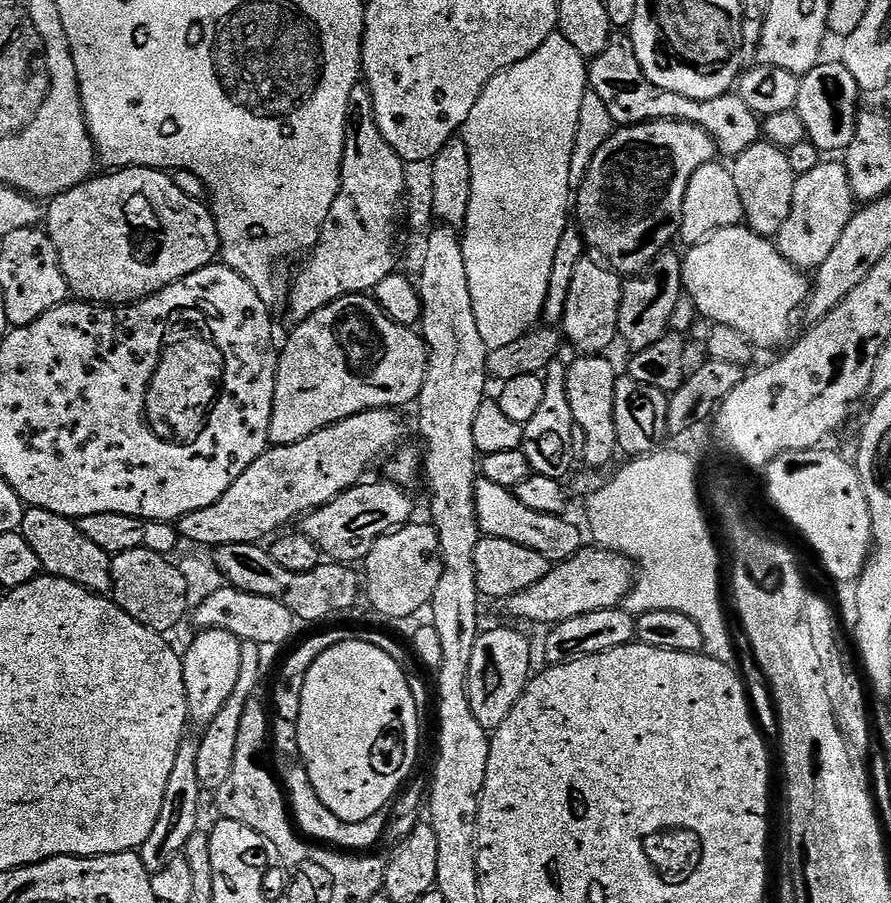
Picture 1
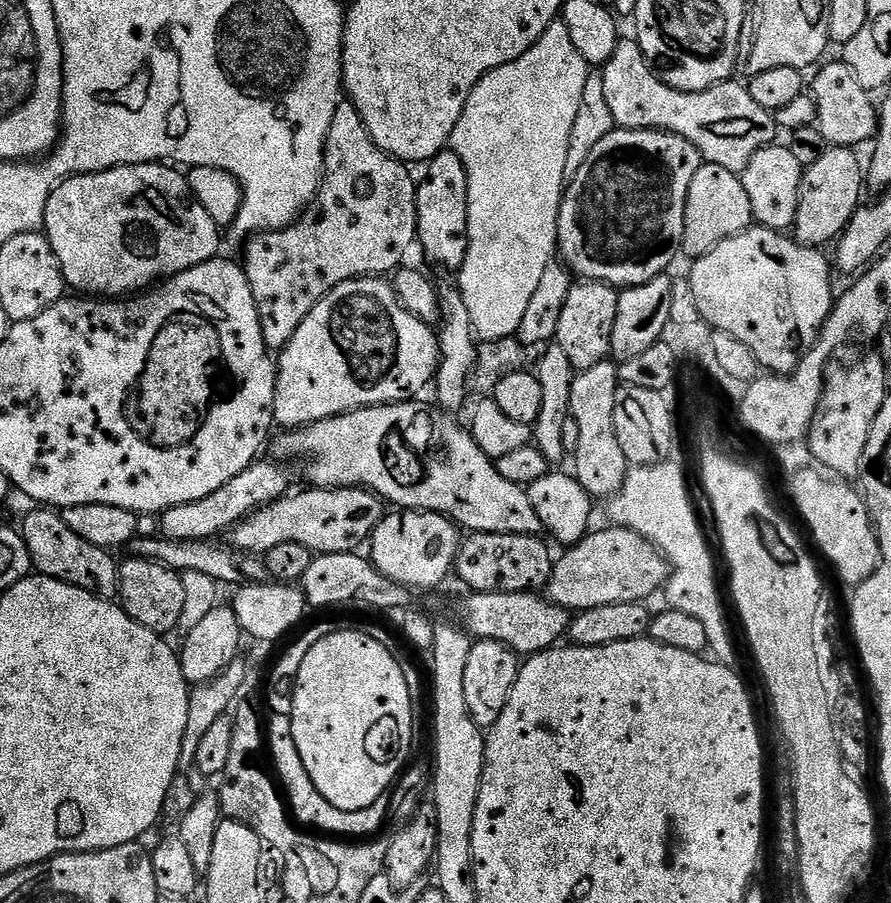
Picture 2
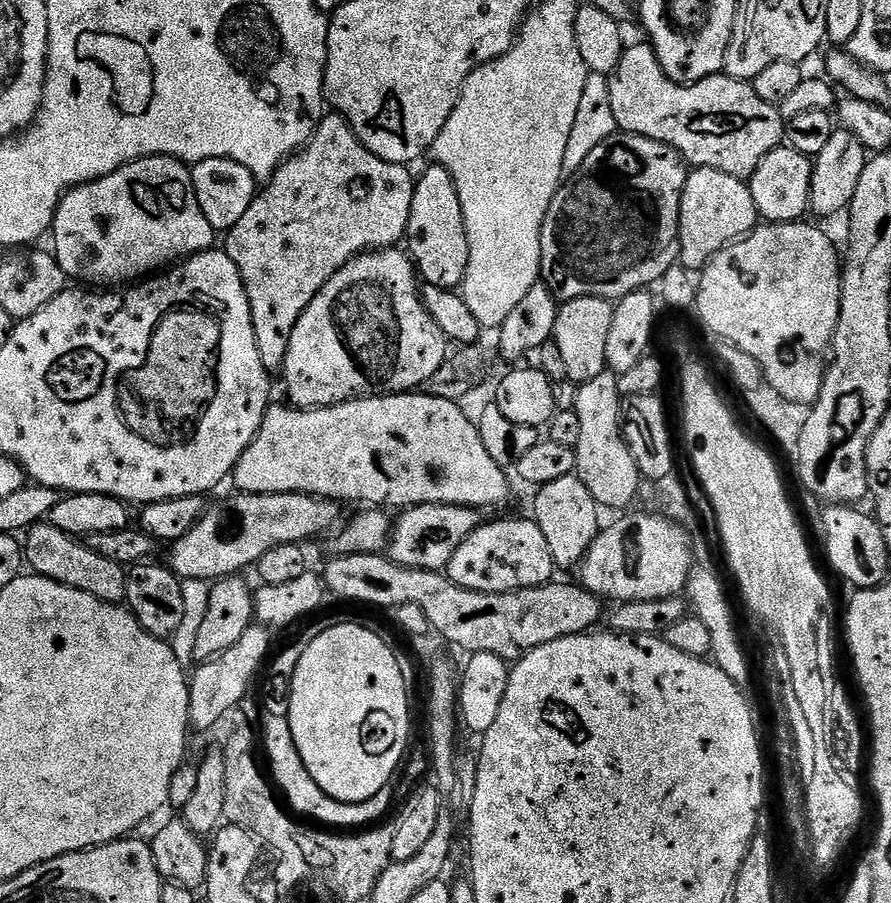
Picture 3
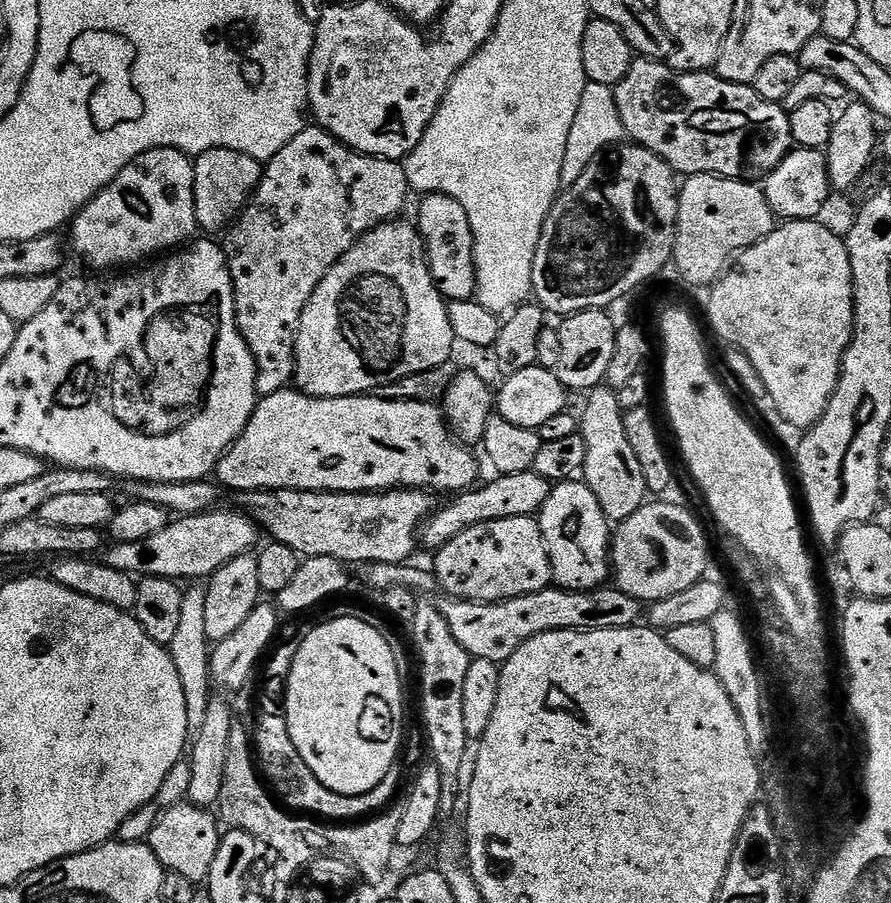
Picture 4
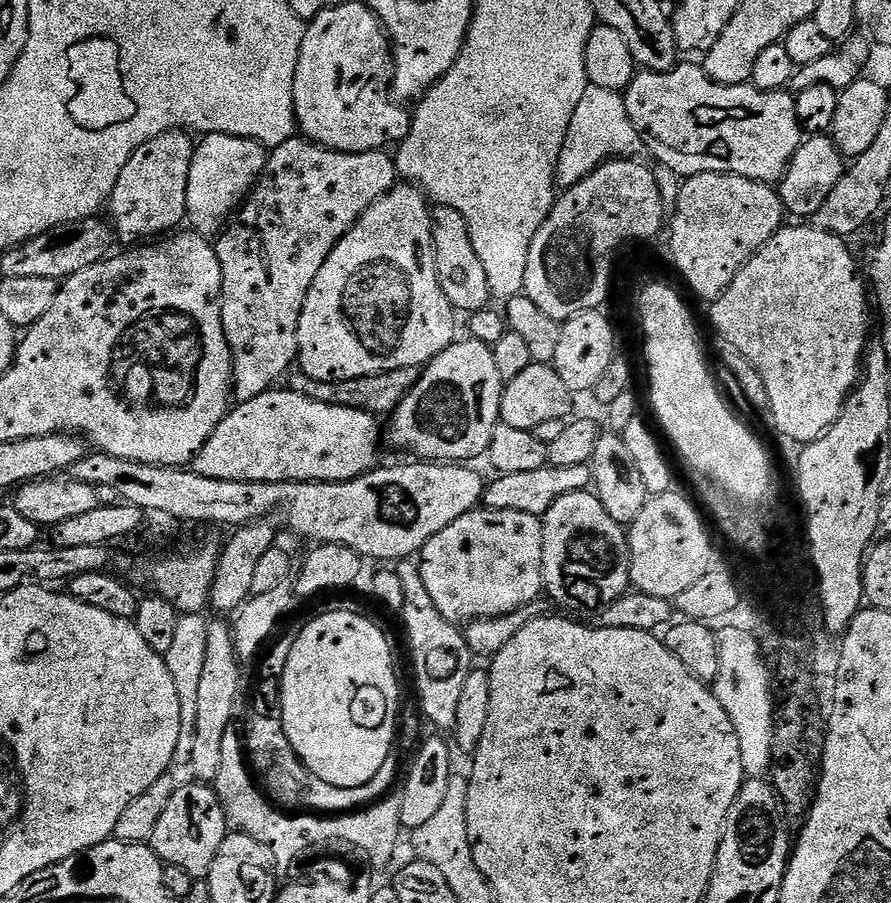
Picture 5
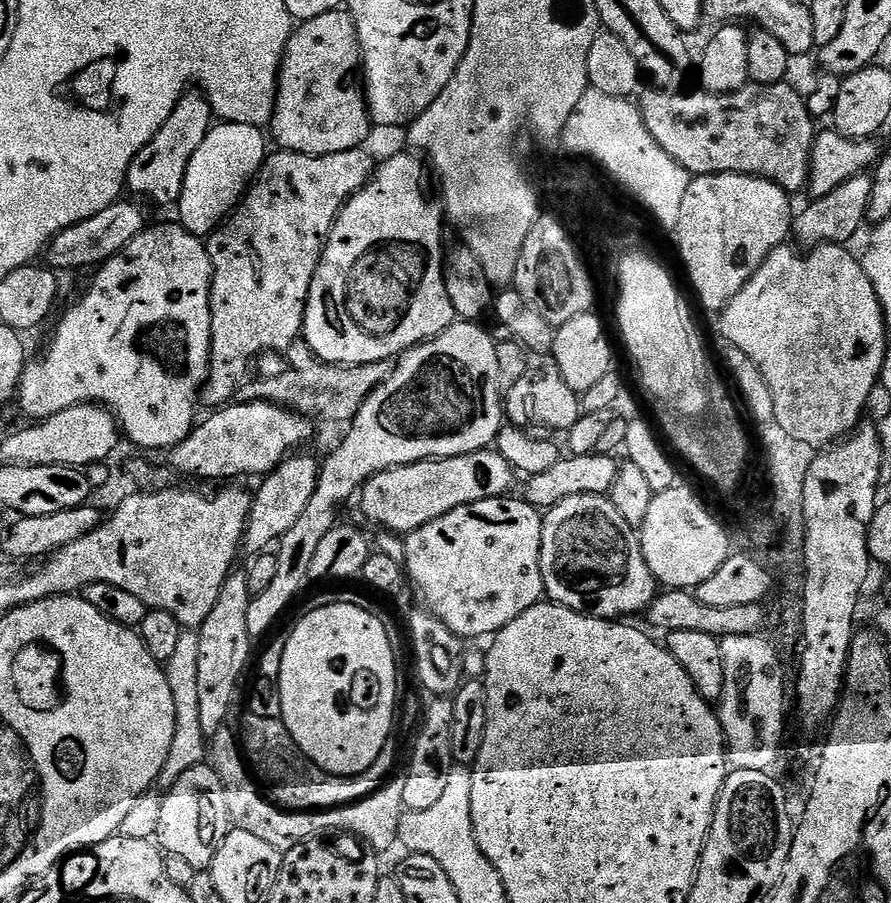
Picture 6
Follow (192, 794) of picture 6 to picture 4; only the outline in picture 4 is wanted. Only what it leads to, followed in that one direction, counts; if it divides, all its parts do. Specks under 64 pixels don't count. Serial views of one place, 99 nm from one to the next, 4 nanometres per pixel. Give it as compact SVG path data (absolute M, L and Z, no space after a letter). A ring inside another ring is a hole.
M191 802L175 804L159 817L146 843L165 870L182 874L182 878L190 878L192 884L200 886L208 879L210 866L214 866L214 854L220 845L222 832L216 829L216 824L217 817L207 808L199 808Z

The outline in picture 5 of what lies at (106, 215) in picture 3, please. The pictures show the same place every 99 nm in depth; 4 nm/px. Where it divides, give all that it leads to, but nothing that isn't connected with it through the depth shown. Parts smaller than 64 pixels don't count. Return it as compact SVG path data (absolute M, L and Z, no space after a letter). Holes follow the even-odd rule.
M184 130L158 134L158 138L146 142L142 146L138 146L138 150L134 150L130 162L126 162L126 166L118 178L118 186L114 186L111 200L106 205L107 211L112 211L110 220L114 225L115 235L119 239L121 236L124 240L132 240L128 242L144 242L149 238L163 237L165 234L179 229L185 223L188 215L186 186L190 182L190 162L195 153L196 144L193 137Z

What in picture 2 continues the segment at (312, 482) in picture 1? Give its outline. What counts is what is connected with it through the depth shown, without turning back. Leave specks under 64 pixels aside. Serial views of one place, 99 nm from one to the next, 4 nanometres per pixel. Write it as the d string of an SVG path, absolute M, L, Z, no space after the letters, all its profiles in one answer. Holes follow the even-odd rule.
M271 459L263 460L251 464L242 474L238 474L238 478L230 478L226 486L218 486L214 494L206 494L206 498L198 498L198 502L186 502L182 506L174 506L159 513L159 535L174 542L211 541L212 536L220 536L224 531L225 535L235 528L251 512L257 512L267 504L272 504L283 496L289 495L288 472L284 469L287 467Z

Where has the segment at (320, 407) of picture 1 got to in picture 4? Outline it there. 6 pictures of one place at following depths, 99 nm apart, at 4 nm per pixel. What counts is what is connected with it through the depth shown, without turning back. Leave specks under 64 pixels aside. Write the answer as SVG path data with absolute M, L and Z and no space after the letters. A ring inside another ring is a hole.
M404 218L389 220L371 228L322 278L318 290L314 290L296 332L294 384L307 396L322 398L372 394L408 375L422 374L446 363L455 339L448 305L432 281L420 229L415 223L407 224Z

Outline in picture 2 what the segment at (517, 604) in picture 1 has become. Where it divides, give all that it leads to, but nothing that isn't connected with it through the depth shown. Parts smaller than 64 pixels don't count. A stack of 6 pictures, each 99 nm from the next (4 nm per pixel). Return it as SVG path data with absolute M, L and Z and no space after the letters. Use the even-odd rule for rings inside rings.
M607 526L601 532L589 531L577 544L571 545L564 557L557 559L546 585L546 595L573 613L594 606L610 606L618 602L647 601L663 589L670 579L670 565L664 553L646 538L629 528Z

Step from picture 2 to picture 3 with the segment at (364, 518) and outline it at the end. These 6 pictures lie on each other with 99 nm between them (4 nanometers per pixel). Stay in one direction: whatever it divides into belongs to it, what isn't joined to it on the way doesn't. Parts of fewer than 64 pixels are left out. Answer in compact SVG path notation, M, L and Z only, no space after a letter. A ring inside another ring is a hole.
M246 492L243 494L233 495L233 500L228 500L224 504L224 508L209 507L205 511L204 517L196 523L190 530L190 534L182 534L182 538L171 541L168 552L168 560L166 559L167 567L171 568L181 580L207 580L215 582L224 579L225 576L234 576L243 573L243 568L251 569L262 558L262 554L267 554L274 546L282 546L283 544L298 544L303 545L304 540L312 540L319 532L324 532L336 519L340 516L341 505L339 503L325 500L318 496L304 496L301 492L275 492L274 494L258 494L257 492Z

